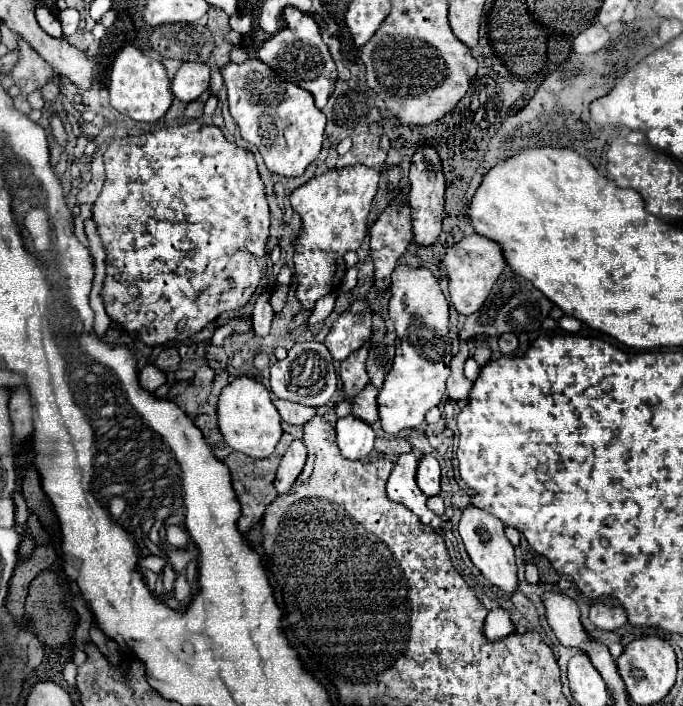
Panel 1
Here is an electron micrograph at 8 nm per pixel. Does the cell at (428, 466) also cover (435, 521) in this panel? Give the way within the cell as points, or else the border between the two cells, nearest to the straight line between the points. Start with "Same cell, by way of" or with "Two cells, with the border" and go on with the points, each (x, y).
Two cells, with the border (420, 459), (417, 469), (416, 482), (419, 486), (419, 489), (421, 489), (421, 491), (423, 491), (423, 493), (428, 498)

